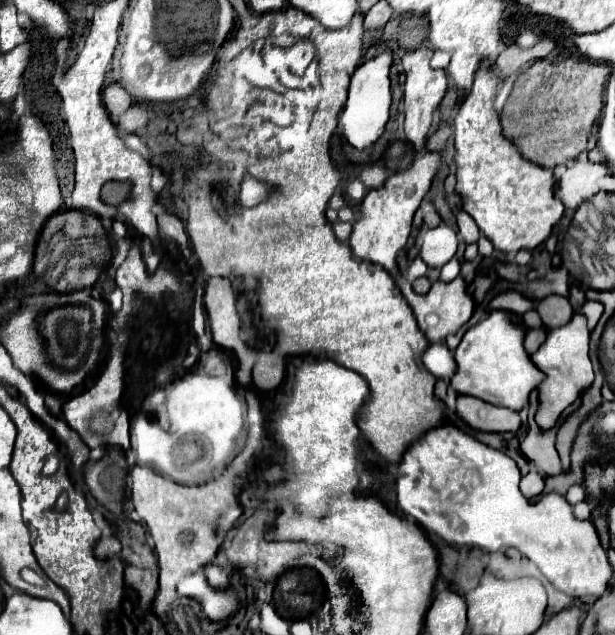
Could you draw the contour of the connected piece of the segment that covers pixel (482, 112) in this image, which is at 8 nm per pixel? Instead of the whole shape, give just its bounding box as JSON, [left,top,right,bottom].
[454,64,564,254]

